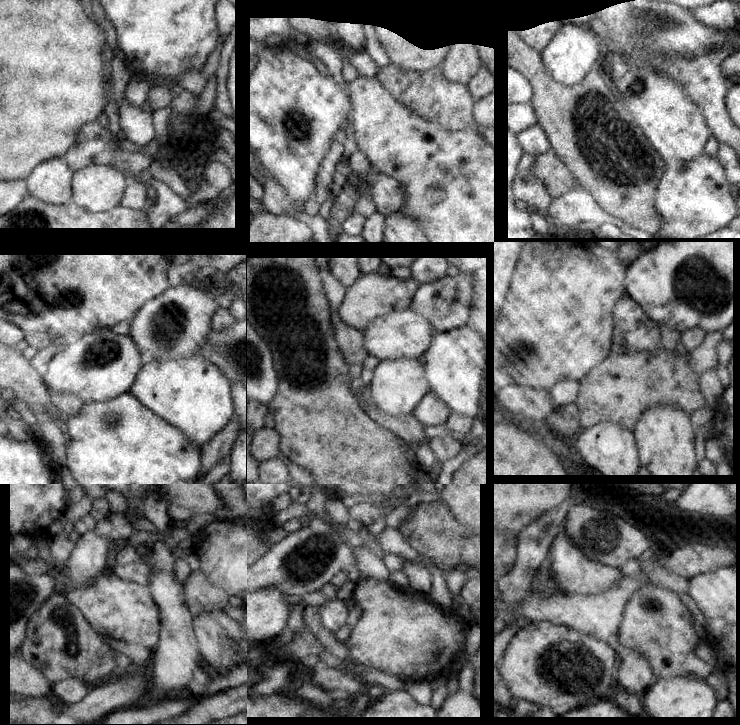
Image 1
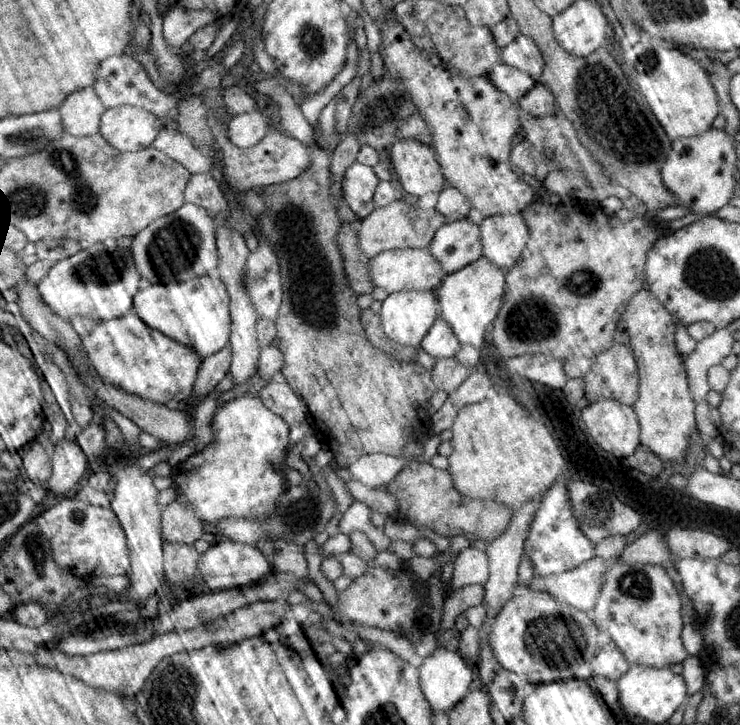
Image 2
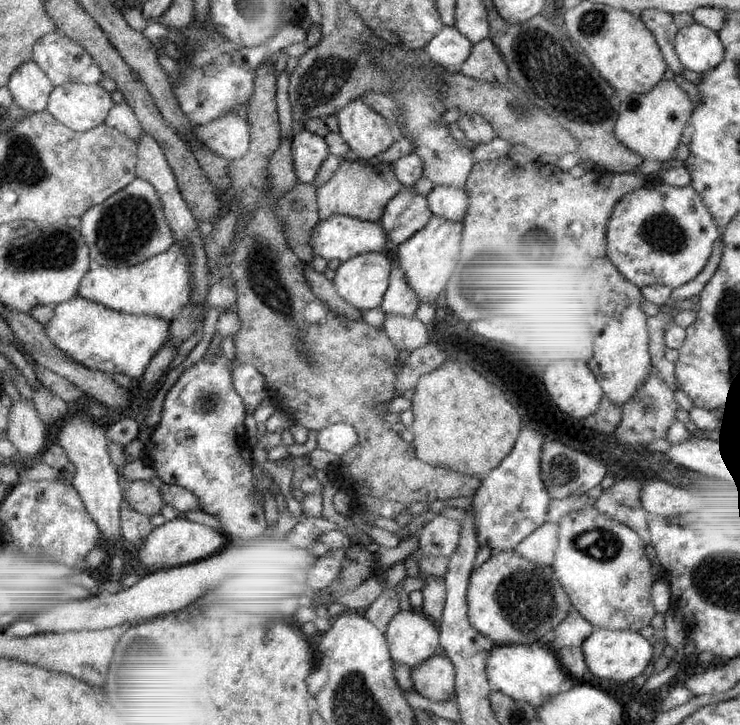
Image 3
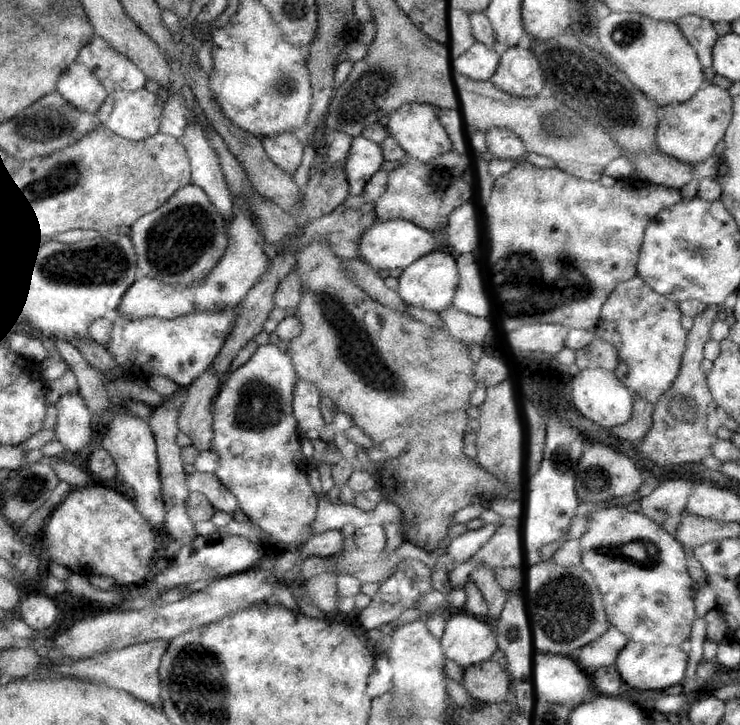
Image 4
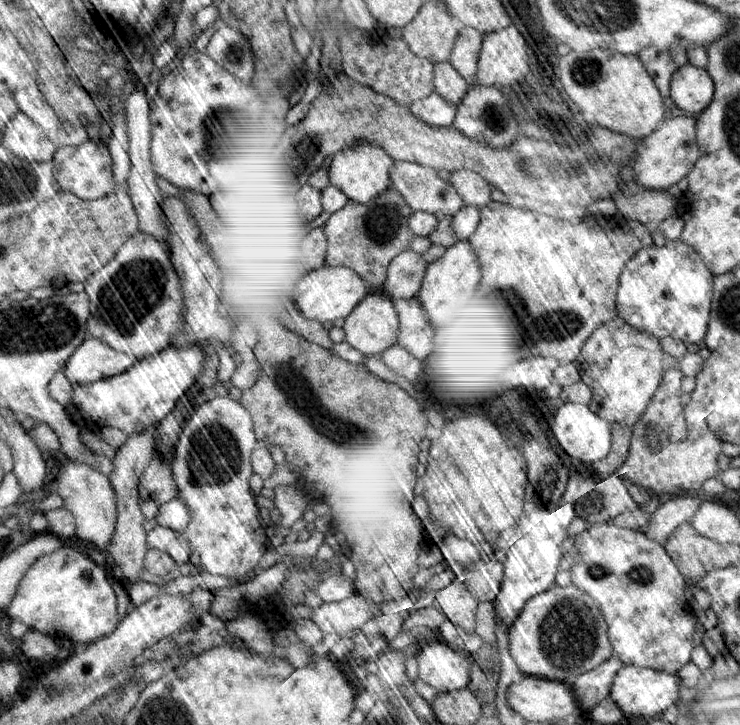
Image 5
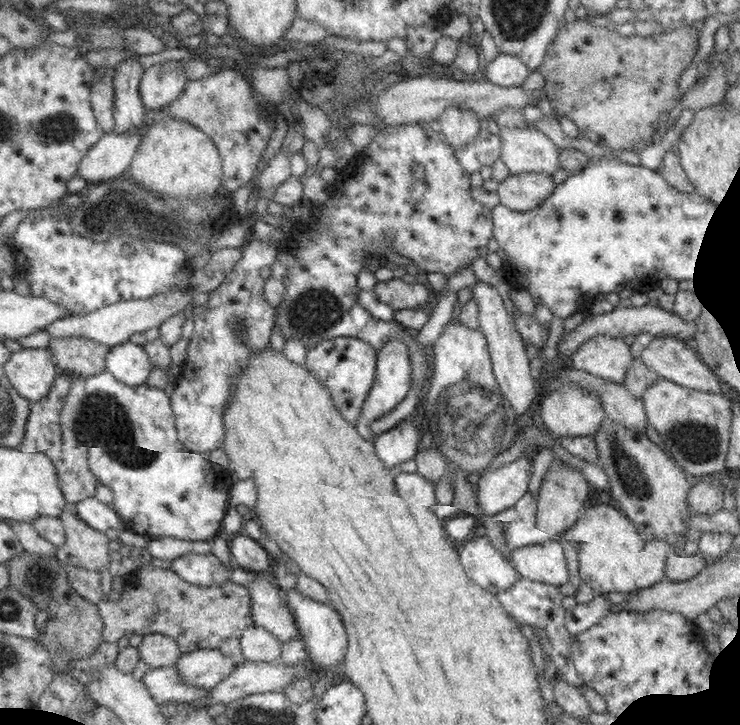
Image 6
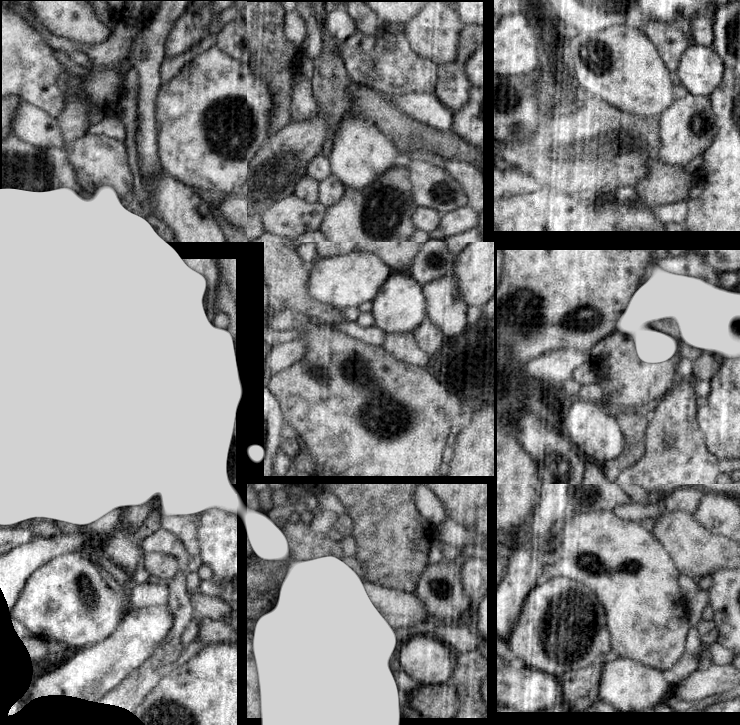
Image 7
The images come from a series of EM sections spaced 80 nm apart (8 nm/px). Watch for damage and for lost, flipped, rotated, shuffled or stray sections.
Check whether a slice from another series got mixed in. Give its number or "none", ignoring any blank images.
6

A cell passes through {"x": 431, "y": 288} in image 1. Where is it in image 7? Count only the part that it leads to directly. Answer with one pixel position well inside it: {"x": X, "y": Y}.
{"x": 434, "y": 260}

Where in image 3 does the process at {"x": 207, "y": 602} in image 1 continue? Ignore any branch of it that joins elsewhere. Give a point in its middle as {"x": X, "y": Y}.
{"x": 146, "y": 498}

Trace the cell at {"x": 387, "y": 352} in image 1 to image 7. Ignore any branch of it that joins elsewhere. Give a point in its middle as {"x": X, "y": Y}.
{"x": 343, "y": 281}

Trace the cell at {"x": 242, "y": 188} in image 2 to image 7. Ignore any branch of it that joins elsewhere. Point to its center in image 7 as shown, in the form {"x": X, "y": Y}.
{"x": 240, "y": 211}

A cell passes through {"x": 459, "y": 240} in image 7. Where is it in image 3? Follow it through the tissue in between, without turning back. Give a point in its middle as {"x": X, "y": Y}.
{"x": 429, "y": 257}

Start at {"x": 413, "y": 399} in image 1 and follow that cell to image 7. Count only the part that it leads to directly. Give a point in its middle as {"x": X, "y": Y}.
{"x": 401, "y": 306}

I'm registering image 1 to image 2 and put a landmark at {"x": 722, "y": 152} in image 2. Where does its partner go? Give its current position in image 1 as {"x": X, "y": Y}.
{"x": 718, "y": 168}

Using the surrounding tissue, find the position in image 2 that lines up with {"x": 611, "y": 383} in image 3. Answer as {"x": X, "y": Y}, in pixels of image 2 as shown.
{"x": 654, "y": 423}

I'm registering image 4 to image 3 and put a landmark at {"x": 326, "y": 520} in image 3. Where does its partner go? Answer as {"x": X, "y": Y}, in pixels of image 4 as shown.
{"x": 382, "y": 528}

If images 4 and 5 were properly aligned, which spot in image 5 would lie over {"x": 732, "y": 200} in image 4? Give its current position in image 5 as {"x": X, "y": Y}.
{"x": 698, "y": 235}

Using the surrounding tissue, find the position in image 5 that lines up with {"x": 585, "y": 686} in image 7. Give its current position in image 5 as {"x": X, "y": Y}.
{"x": 591, "y": 692}

